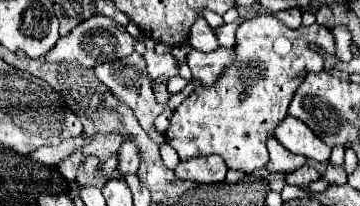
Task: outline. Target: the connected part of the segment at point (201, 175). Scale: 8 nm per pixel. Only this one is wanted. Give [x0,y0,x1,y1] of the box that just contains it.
[174,157,226,183]

